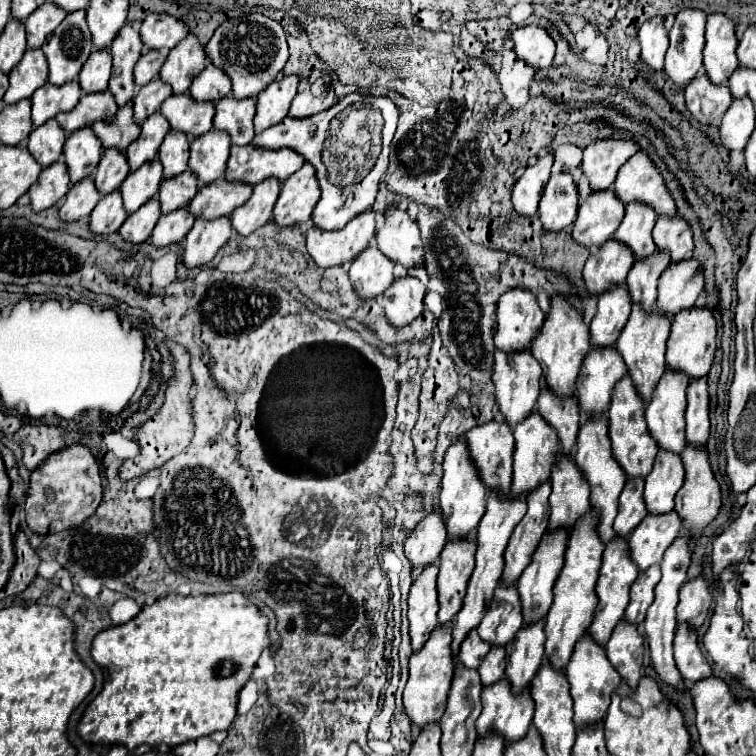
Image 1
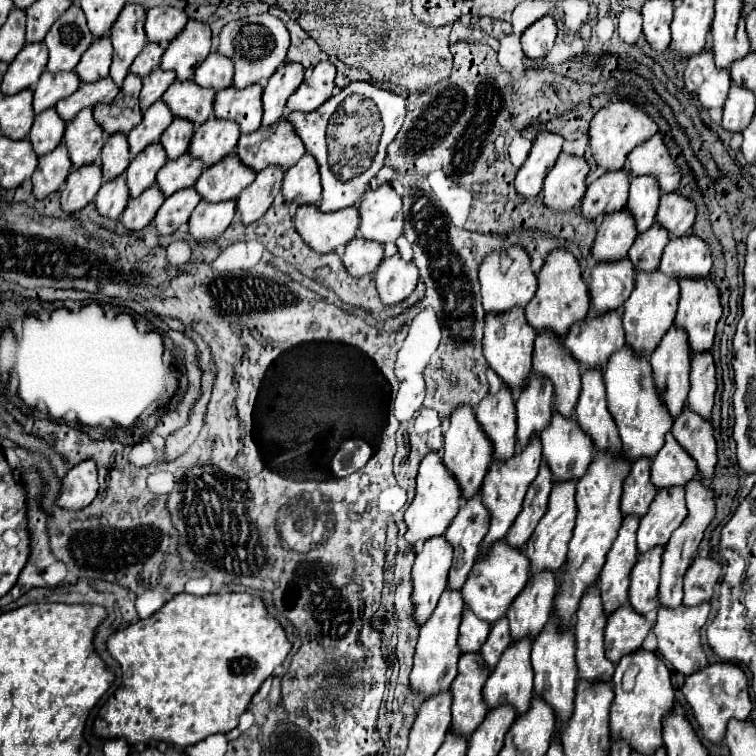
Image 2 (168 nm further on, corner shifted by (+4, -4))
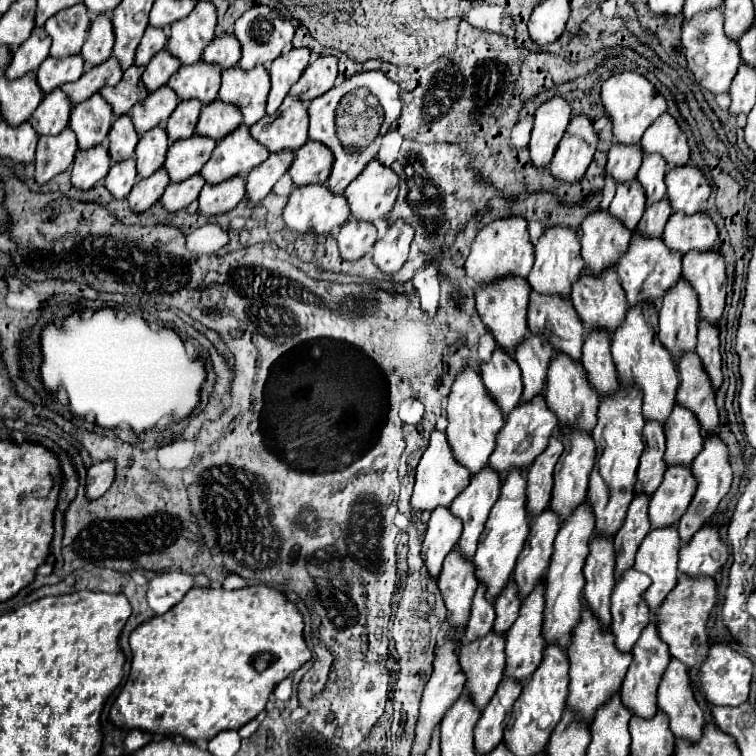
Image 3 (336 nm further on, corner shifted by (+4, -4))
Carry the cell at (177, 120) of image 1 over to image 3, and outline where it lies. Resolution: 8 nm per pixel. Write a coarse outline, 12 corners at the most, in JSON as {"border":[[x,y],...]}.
{"border":[[180,67],[168,81],[180,101],[218,97],[220,67]]}

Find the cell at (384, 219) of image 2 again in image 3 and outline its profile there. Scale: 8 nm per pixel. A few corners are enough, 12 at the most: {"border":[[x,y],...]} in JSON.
{"border":[[374,159],[348,185],[354,219],[388,219],[398,177]]}

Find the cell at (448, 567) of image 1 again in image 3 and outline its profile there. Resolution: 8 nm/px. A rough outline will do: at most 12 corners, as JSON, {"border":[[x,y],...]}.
{"border":[[484,467],[452,501],[464,533],[458,549],[472,559],[500,495],[500,477]]}

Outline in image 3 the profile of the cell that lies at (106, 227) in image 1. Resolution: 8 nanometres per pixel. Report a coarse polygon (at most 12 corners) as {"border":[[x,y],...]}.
{"border":[[134,159],[112,165],[104,187],[126,199],[136,183]]}

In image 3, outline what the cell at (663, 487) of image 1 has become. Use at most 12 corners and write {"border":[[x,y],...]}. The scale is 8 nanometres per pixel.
{"border":[[674,407],[668,423],[664,461],[692,465],[704,447],[696,417]]}

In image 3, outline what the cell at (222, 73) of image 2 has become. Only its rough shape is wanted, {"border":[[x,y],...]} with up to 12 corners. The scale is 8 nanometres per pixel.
{"border":[[234,35],[214,37],[202,61],[230,69],[240,61]]}

